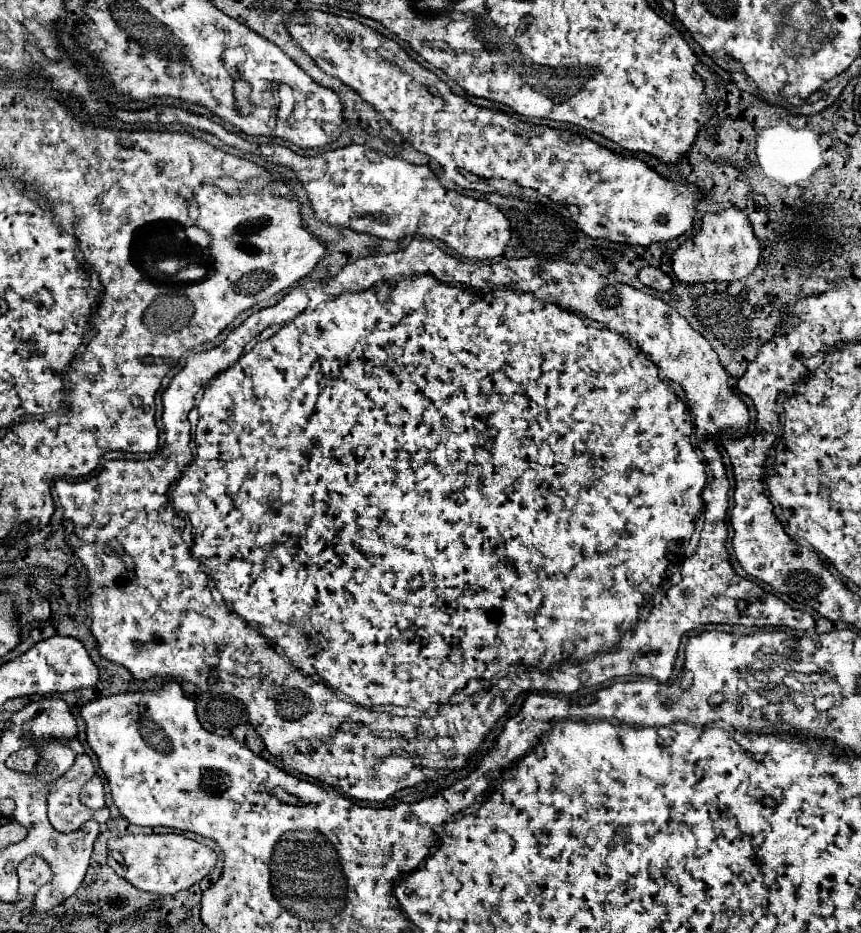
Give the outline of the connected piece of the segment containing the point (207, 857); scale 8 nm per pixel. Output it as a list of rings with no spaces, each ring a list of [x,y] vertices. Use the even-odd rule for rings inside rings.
[[[165,833],[165,835],[123,835],[109,839],[109,853],[119,853],[123,861],[115,861],[111,855],[109,865],[117,871],[117,875],[125,877],[131,885],[135,885],[141,891],[159,893],[159,895],[175,895],[179,891],[185,891],[187,887],[201,881],[205,875],[209,875],[215,869],[217,853],[211,847],[205,847],[189,837],[177,835],[177,833]]]

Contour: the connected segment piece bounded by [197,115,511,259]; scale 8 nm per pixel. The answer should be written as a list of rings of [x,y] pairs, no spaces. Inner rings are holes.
[[[197,115],[197,129],[213,133],[223,143],[233,145],[241,151],[247,149],[249,153],[267,158],[268,162],[275,161],[274,164],[293,169],[309,195],[315,217],[325,223],[345,225],[353,231],[393,241],[407,235],[439,239],[459,255],[469,259],[499,257],[503,255],[503,249],[511,239],[509,219],[497,205],[441,187],[427,165],[411,165],[403,159],[377,153],[365,145],[347,145],[307,159],[293,153],[285,145],[245,143],[245,139],[241,139],[237,133],[227,131],[223,125],[203,115]]]

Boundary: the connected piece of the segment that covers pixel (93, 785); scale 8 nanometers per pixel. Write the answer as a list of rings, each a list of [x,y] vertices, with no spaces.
[[[95,775],[89,783],[85,783],[85,787],[81,789],[81,801],[93,811],[105,807],[105,789],[99,775]]]

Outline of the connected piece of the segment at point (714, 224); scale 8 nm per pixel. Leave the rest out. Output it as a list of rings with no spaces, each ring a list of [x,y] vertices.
[[[729,207],[721,213],[705,213],[701,231],[695,237],[683,241],[671,255],[671,269],[683,283],[705,283],[705,281],[737,281],[755,271],[759,263],[759,241],[745,211]]]

